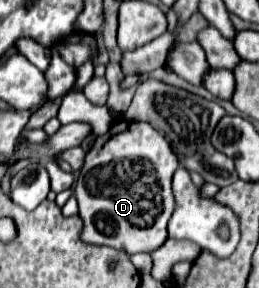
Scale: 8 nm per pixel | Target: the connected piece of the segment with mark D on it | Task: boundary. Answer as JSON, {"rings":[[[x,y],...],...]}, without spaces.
{"rings":[[[116,122],[86,154],[76,182],[76,200],[84,220],[82,238],[90,244],[110,246],[128,256],[160,248],[168,238],[166,224],[174,210],[170,182],[176,168],[178,160],[174,150],[150,124]]]}

